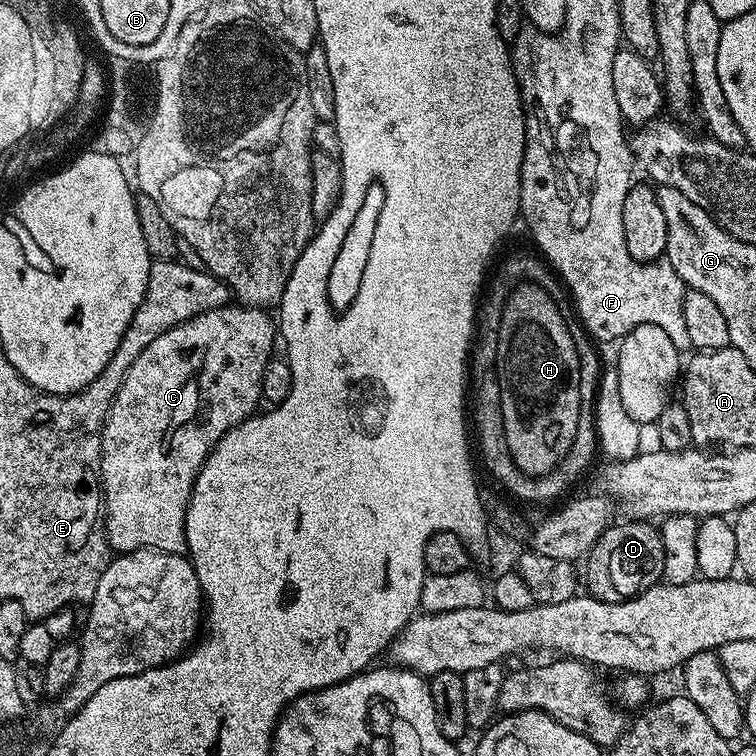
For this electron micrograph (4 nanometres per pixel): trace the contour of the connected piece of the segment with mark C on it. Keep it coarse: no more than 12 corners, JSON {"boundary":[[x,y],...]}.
{"boundary":[[278,328],[158,334],[100,435],[113,553],[187,553],[200,468],[257,411]]}

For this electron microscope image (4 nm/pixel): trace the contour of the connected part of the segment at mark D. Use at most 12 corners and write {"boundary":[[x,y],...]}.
{"boundary":[[609,525],[585,561],[587,593],[607,604],[664,575],[659,529]]}

